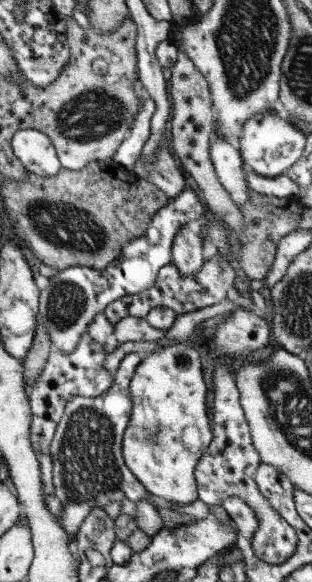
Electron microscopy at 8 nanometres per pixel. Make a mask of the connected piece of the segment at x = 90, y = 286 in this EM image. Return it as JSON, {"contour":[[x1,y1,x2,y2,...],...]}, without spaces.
{"contour":[[186,186,186,192,170,199,164,207,161,207,150,220,146,231,140,237,136,237,121,247,115,258,104,269,92,269,91,267,72,266,66,269,55,270,48,278,45,289,39,291,36,324,40,324,47,333,51,347,57,347,63,353,71,353,79,342,80,336,87,333,86,325,94,319,96,313,100,313,111,301,116,301,125,295,132,295,146,291,157,278,157,271,171,261,170,253,173,237,184,223,196,224,200,218,203,204,198,201,194,190]]}

